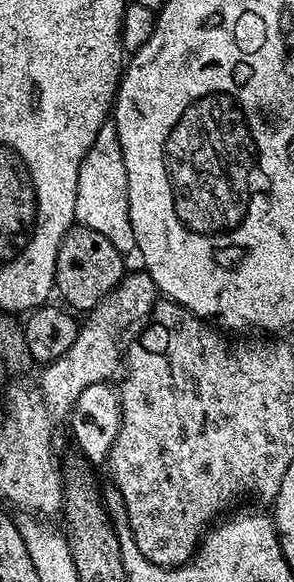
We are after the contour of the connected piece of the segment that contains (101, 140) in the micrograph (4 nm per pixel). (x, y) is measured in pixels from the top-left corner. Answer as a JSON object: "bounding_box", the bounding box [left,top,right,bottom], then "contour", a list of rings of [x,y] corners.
{"bounding_box":[76,124,136,256],"contour":[[[105,124],[98,132],[94,144],[90,144],[90,152],[80,165],[78,172],[78,196],[76,197],[76,222],[86,228],[94,228],[94,232],[102,232],[114,248],[118,248],[121,254],[128,256],[136,250],[134,240],[134,228],[130,224],[130,200],[128,199],[128,181],[126,180],[126,160],[122,156],[122,148],[118,140],[118,132],[115,125]]]}

